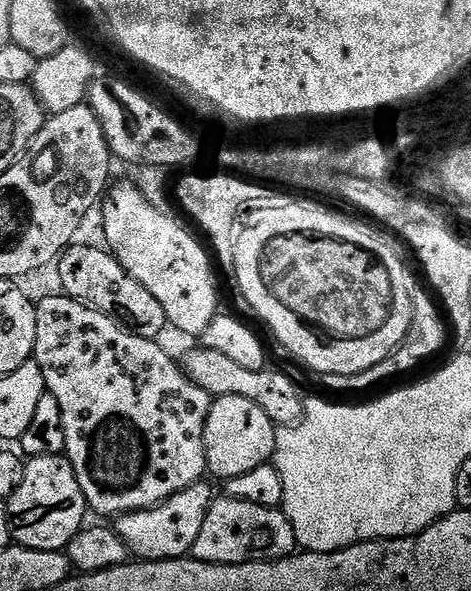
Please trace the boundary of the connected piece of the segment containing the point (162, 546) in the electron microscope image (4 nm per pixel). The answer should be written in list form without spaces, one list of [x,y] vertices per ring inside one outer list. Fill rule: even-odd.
[[[204,479],[197,481],[183,493],[175,493],[153,509],[119,514],[115,518],[114,528],[116,534],[128,545],[129,554],[141,561],[175,561],[187,558],[198,539],[198,531],[202,531],[202,523],[214,500],[214,492],[206,482]]]

